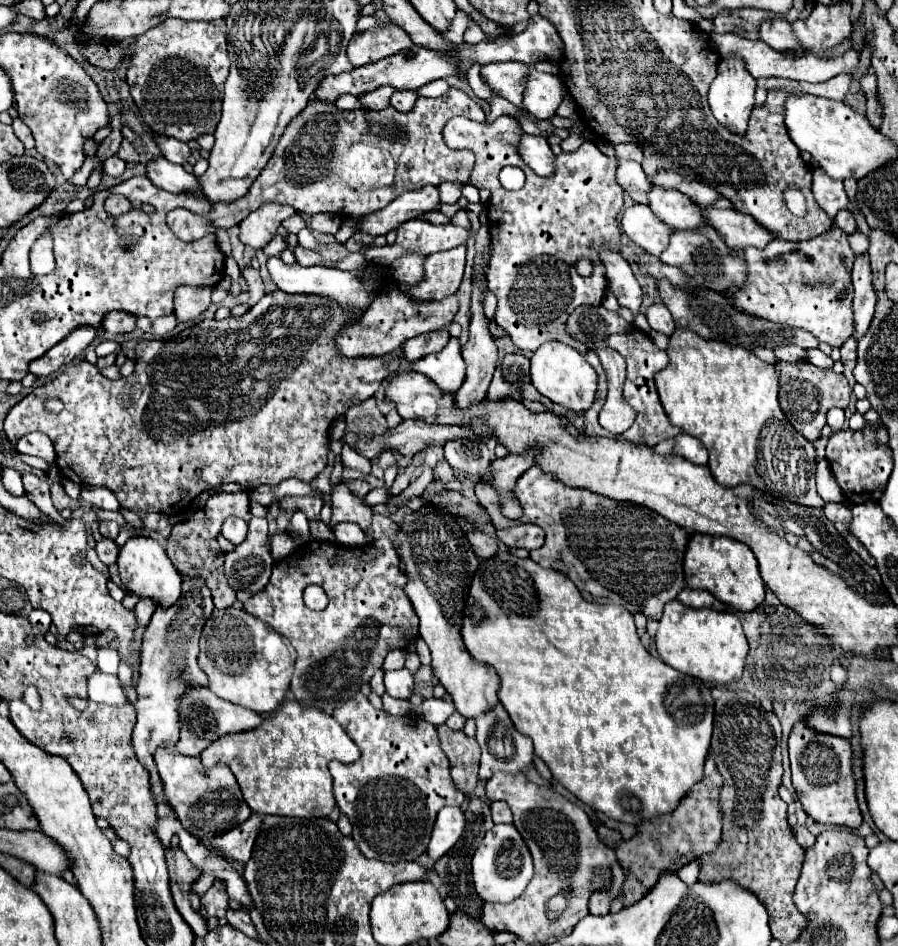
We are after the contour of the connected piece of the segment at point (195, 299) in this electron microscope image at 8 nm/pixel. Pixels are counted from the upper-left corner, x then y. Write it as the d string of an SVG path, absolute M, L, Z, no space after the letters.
M179 286L175 290L175 316L181 322L187 320L195 320L203 314L203 310L211 304L211 288L199 286L199 288L191 288L191 286Z

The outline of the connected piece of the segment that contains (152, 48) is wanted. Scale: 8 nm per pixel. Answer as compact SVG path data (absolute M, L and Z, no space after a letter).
M167 18L129 46L127 84L143 122L153 132L189 142L201 134L213 134L229 66L225 34L213 22Z

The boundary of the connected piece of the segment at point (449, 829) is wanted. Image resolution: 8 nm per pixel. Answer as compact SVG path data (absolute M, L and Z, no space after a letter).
M445 806L437 814L437 822L433 828L433 836L427 848L427 854L433 860L439 860L443 854L447 854L455 842L461 838L465 828L465 814L457 806Z

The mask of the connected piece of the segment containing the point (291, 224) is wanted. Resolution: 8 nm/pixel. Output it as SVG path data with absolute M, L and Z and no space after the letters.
M293 214L291 218L283 220L283 222L281 222L281 226L283 226L287 232L291 232L291 234L297 234L301 228L305 228L305 220L303 220L299 214Z

